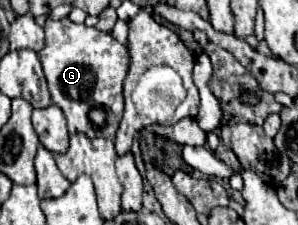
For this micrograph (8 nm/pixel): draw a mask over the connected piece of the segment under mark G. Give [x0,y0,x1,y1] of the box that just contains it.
[38,16,128,138]

